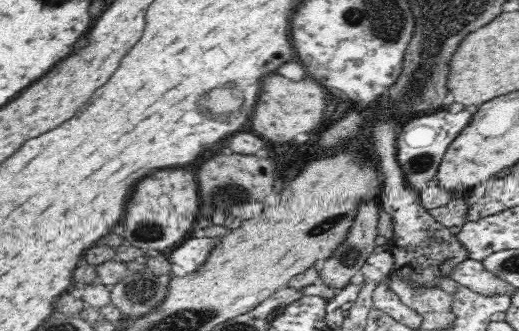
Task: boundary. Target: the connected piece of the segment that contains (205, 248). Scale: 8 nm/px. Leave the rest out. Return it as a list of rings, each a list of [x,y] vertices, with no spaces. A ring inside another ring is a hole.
[[[188,238],[179,248],[173,250],[168,260],[177,276],[193,274],[199,271],[219,240],[216,238]]]

